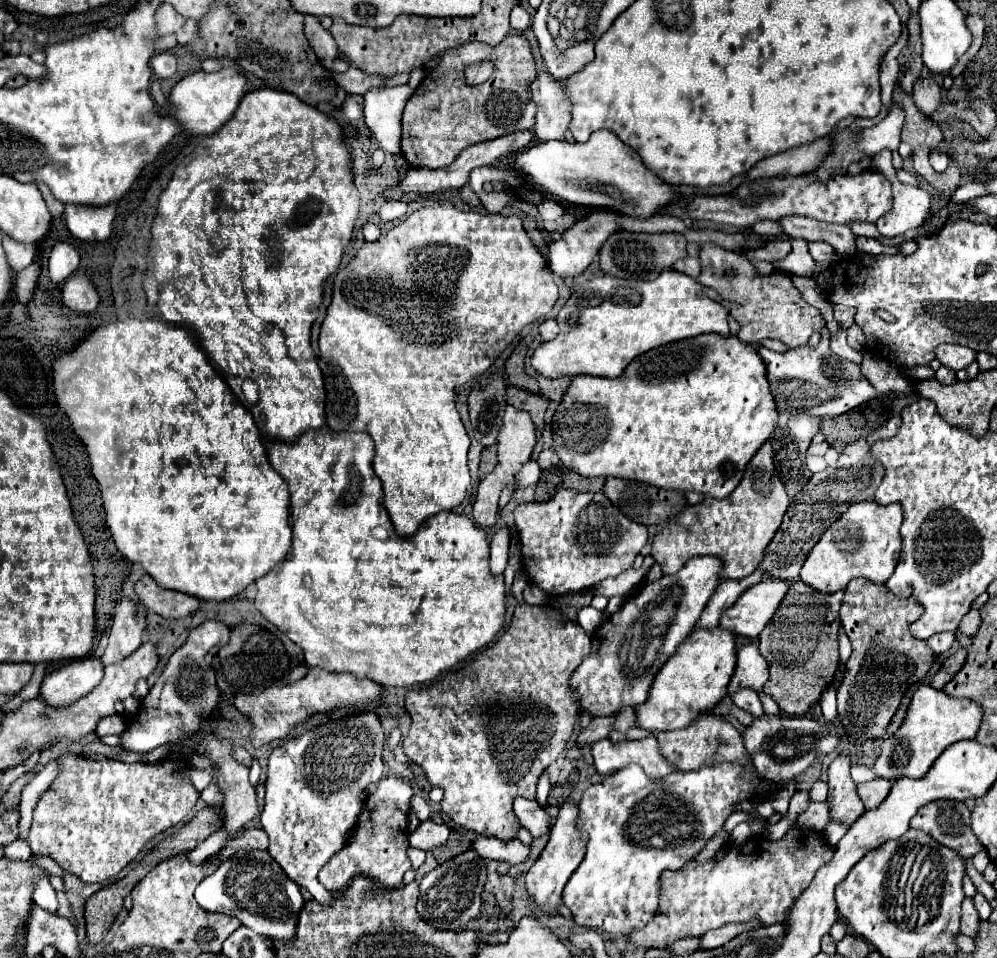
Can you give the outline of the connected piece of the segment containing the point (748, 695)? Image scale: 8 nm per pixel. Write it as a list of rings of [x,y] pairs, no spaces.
[[[744,690],[744,692],[736,692],[736,696],[732,696],[732,702],[750,712],[754,718],[760,718],[764,714],[764,708],[762,708],[762,702],[760,702],[760,696],[758,692],[752,692],[752,690]]]

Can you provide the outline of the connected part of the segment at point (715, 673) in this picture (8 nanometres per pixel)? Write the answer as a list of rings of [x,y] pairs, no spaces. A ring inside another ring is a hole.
[[[698,628],[688,636],[684,644],[680,644],[680,652],[664,668],[658,672],[656,682],[652,684],[652,692],[646,704],[636,708],[638,728],[660,732],[660,730],[678,730],[686,728],[696,716],[710,712],[724,696],[728,682],[736,668],[736,634],[714,628],[704,630]]]

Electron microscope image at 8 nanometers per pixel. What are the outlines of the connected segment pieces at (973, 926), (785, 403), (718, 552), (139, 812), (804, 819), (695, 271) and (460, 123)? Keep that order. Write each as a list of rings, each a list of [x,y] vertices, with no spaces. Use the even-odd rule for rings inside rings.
[[[966,898],[962,902],[962,934],[970,936],[970,938],[976,938],[978,936],[978,924],[980,924],[978,912],[976,912],[972,900]]]
[[[824,334],[824,338],[820,340],[816,348],[810,348],[810,346],[792,348],[786,354],[778,354],[768,348],[758,348],[762,360],[766,362],[770,388],[776,398],[776,406],[780,414],[786,414],[786,416],[808,414],[818,418],[834,418],[874,398],[882,398],[882,394],[876,392],[876,388],[864,378],[860,364],[848,362],[836,356],[830,350],[828,340],[830,340],[830,334]]]
[[[766,442],[758,450],[758,454],[750,460],[742,482],[738,484],[738,488],[730,496],[726,496],[722,500],[708,496],[702,504],[686,506],[680,514],[672,516],[668,520],[668,525],[654,536],[650,555],[654,556],[654,561],[662,568],[664,576],[676,574],[684,566],[684,562],[688,562],[694,556],[710,554],[710,556],[716,556],[722,560],[722,564],[724,564],[722,574],[720,574],[722,578],[744,578],[744,576],[752,574],[758,568],[758,564],[764,560],[766,548],[772,542],[772,536],[776,534],[776,530],[780,528],[788,504],[790,504],[790,498],[786,494],[784,484],[778,478],[774,462],[772,462],[772,444]]]
[[[64,754],[60,756],[60,764],[60,776],[42,794],[34,808],[26,842],[30,844],[32,856],[48,856],[68,874],[74,874],[88,884],[104,882],[106,878],[120,874],[120,870],[126,868],[156,834],[182,822],[192,812],[200,796],[184,776],[184,762],[162,760],[154,764],[126,764],[120,760],[92,760],[76,754]]]
[[[812,802],[796,820],[798,826],[814,830],[814,832],[822,832],[828,824],[828,804],[826,802]]]
[[[684,258],[684,260],[678,260],[674,264],[674,270],[682,272],[690,278],[696,278],[702,272],[702,264],[700,264],[700,258]]]
[[[506,36],[504,42],[500,42],[498,46],[488,46],[482,42],[468,42],[458,48],[446,50],[438,68],[432,70],[420,82],[414,96],[408,100],[408,104],[404,108],[402,144],[400,144],[404,158],[414,168],[446,168],[458,158],[458,154],[464,148],[468,148],[472,144],[494,140],[504,134],[512,134],[512,132],[520,132],[520,130],[534,130],[536,106],[532,104],[532,92],[530,92],[530,84],[534,82],[534,78],[536,78],[536,66],[534,66],[534,58],[530,52],[530,44],[524,36]],[[484,60],[494,62],[494,74],[484,84],[468,86],[466,76],[464,76],[464,70],[470,66],[468,62],[484,62]],[[506,106],[512,106],[510,110],[518,110],[518,112],[514,112],[516,116],[512,120],[508,118],[510,110],[506,112]]]

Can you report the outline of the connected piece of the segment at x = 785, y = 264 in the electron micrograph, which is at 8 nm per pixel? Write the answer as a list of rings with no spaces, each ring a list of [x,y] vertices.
[[[792,240],[792,252],[782,258],[782,260],[776,260],[772,262],[774,270],[784,270],[786,272],[792,272],[792,274],[798,274],[798,276],[812,276],[814,272],[814,260],[808,252],[808,244],[804,240]]]

